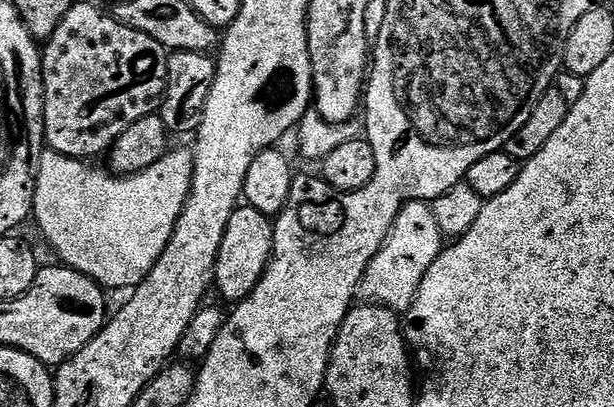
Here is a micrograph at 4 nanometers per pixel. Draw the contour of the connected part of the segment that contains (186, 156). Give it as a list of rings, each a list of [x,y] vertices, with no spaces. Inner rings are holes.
[[[46,149],[41,154],[35,204],[37,227],[68,270],[83,273],[106,289],[132,289],[148,277],[171,241],[193,184],[193,153],[189,149],[170,149],[162,159],[155,161],[155,165],[151,165],[151,169],[124,177],[118,177],[108,170],[100,171],[93,166],[97,165],[72,159],[58,151]]]

